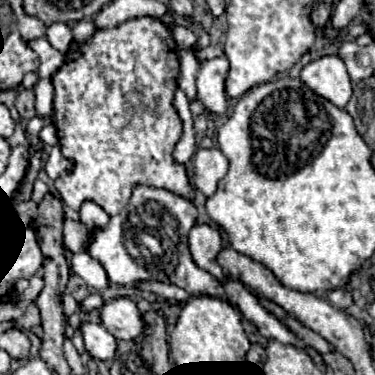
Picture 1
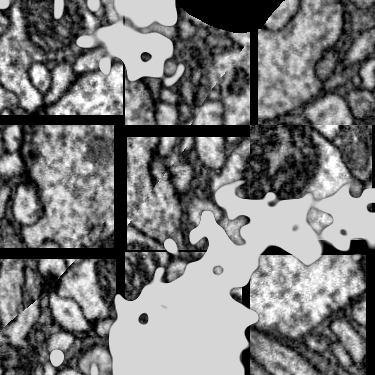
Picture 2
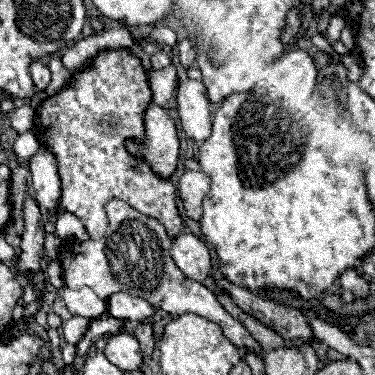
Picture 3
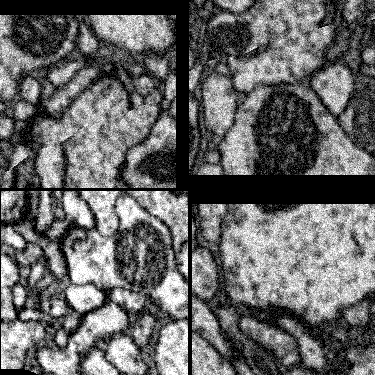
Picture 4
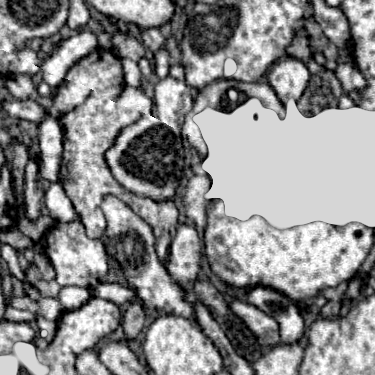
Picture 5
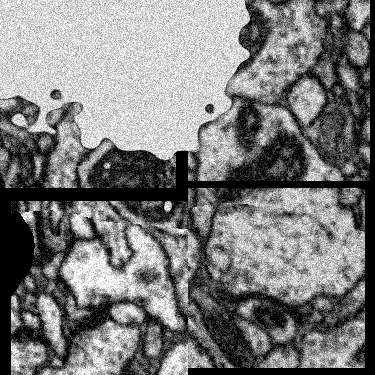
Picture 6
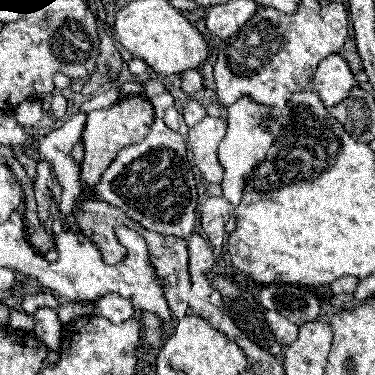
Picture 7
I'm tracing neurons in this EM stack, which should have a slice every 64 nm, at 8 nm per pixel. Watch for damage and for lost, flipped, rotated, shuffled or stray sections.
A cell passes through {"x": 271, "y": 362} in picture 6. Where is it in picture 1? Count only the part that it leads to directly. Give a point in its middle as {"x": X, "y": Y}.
{"x": 288, "y": 366}

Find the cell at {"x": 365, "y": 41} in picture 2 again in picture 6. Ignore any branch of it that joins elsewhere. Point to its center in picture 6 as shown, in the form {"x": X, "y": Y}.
{"x": 361, "y": 10}

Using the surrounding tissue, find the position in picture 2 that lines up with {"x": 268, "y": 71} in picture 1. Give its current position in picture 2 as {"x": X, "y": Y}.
{"x": 269, "y": 112}

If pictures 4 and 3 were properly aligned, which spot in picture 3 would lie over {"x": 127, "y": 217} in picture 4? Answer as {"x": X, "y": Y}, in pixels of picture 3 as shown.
{"x": 117, "y": 219}

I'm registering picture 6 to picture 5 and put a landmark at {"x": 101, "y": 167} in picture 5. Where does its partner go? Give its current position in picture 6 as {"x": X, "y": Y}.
{"x": 79, "y": 182}

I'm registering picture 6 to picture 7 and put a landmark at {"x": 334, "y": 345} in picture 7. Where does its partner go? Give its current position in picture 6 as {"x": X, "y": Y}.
{"x": 305, "y": 361}

